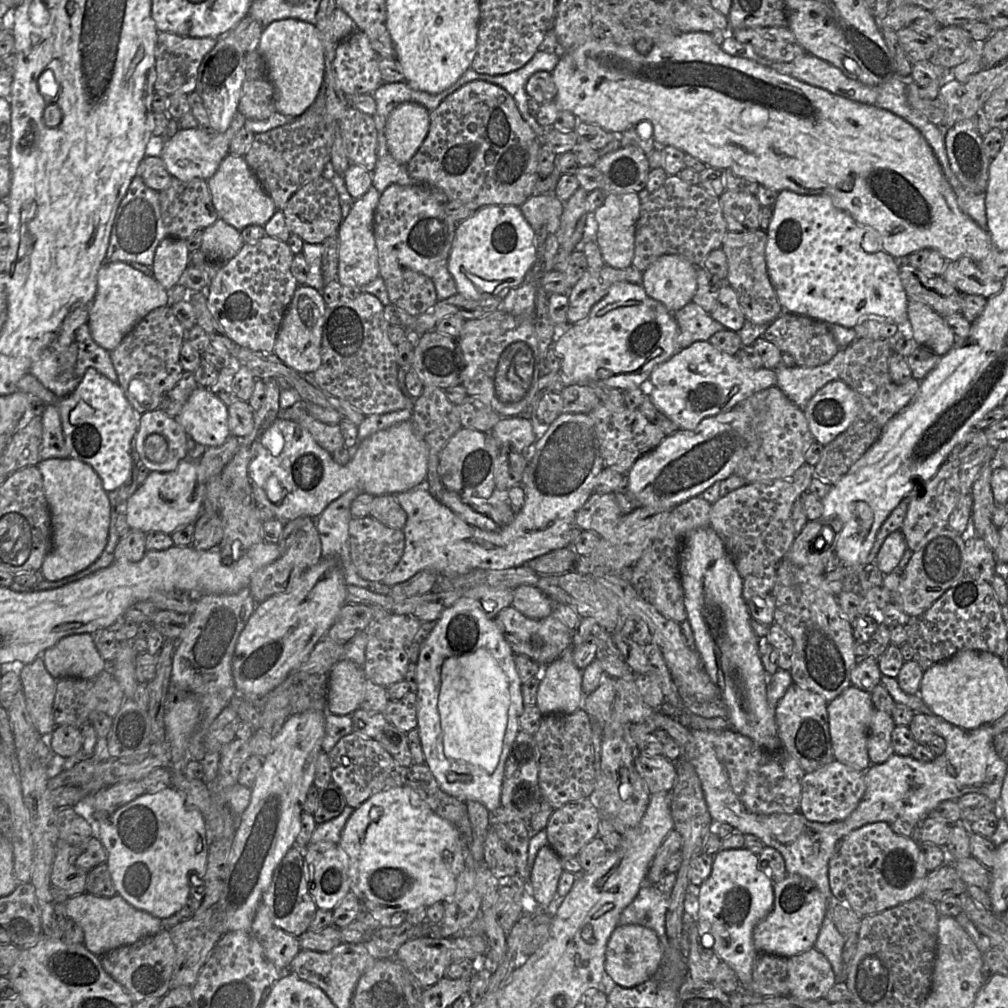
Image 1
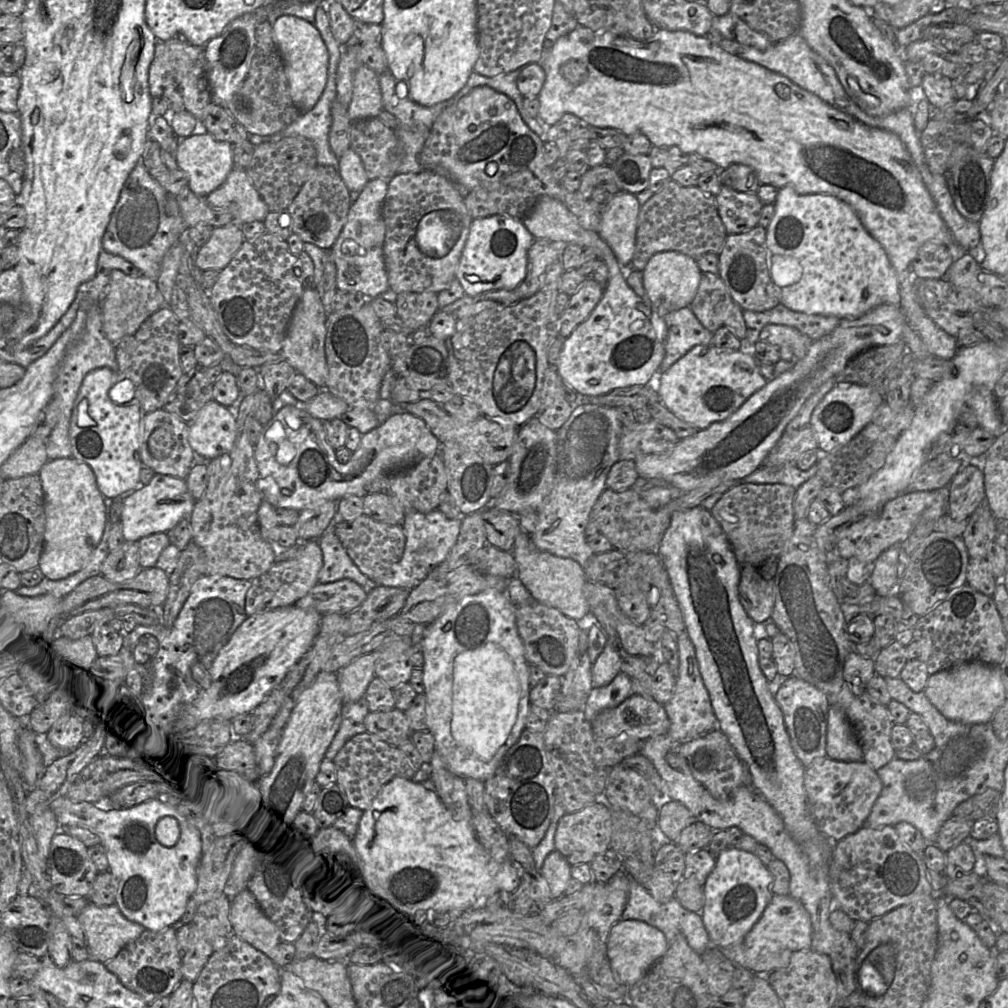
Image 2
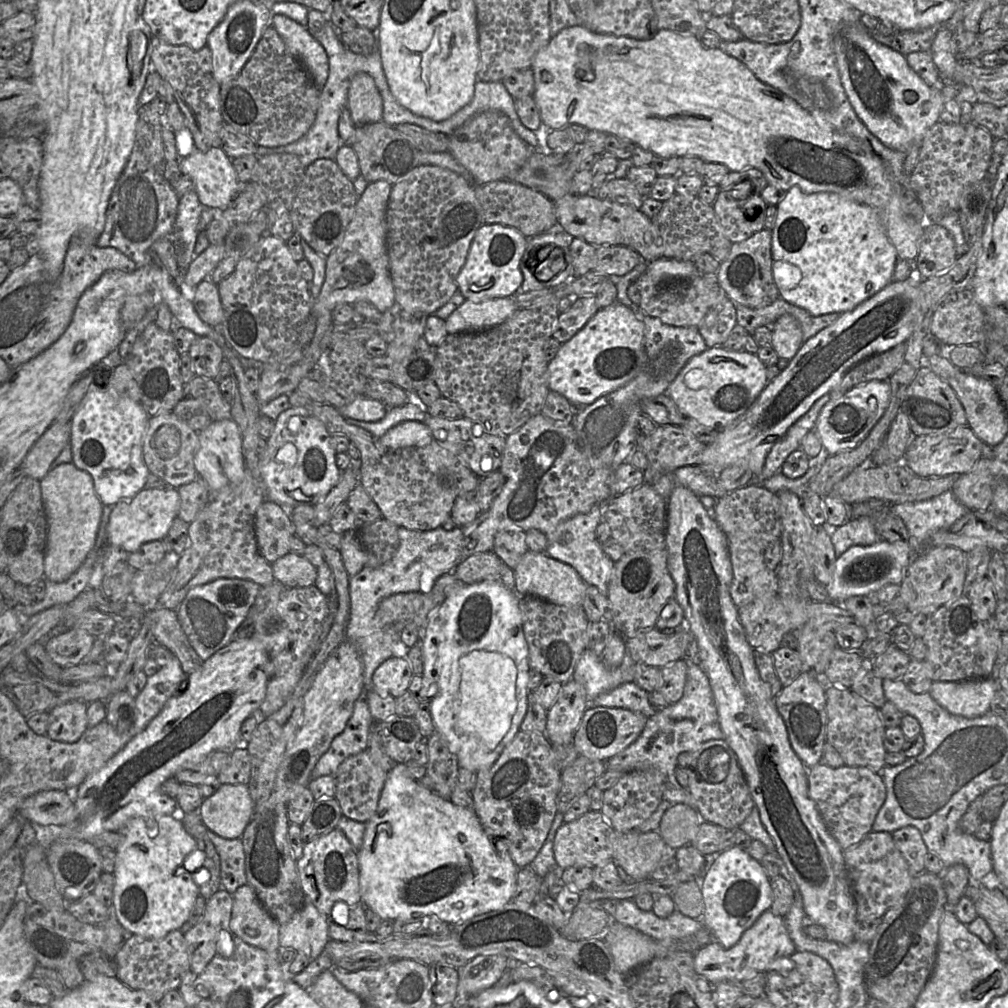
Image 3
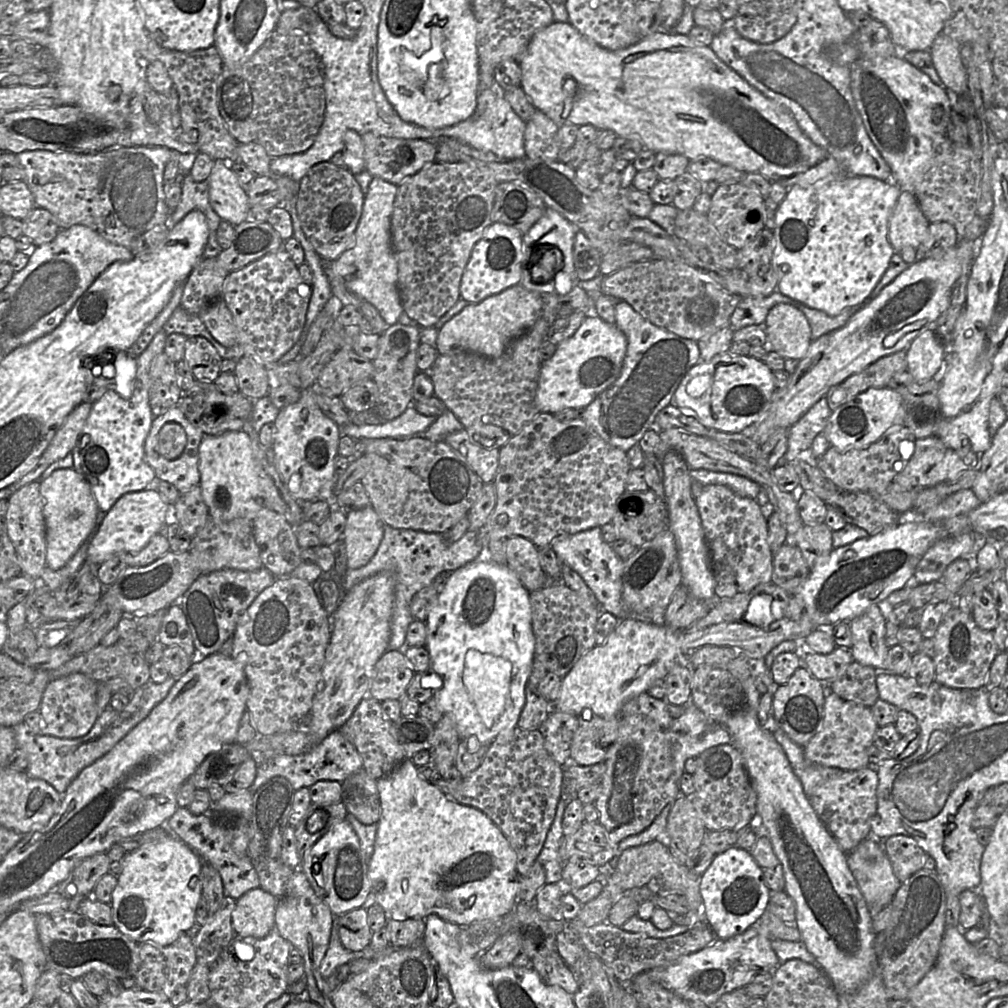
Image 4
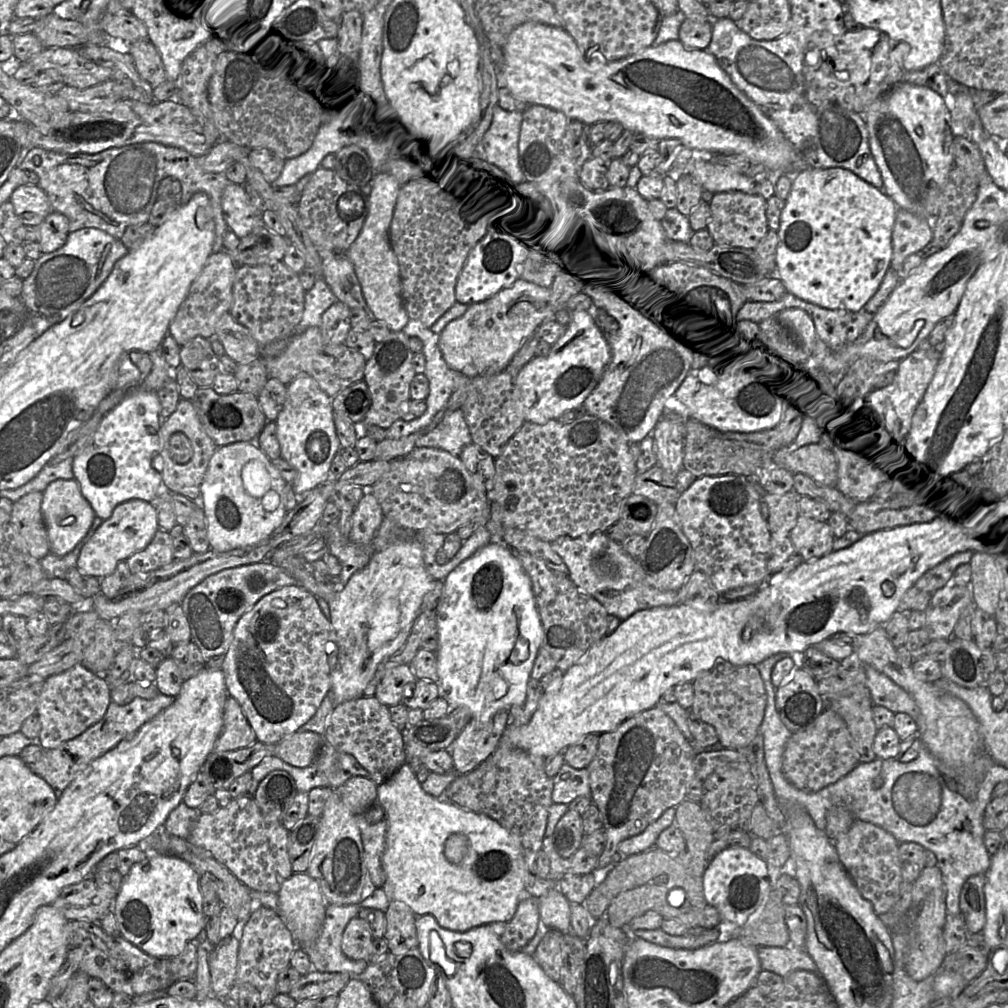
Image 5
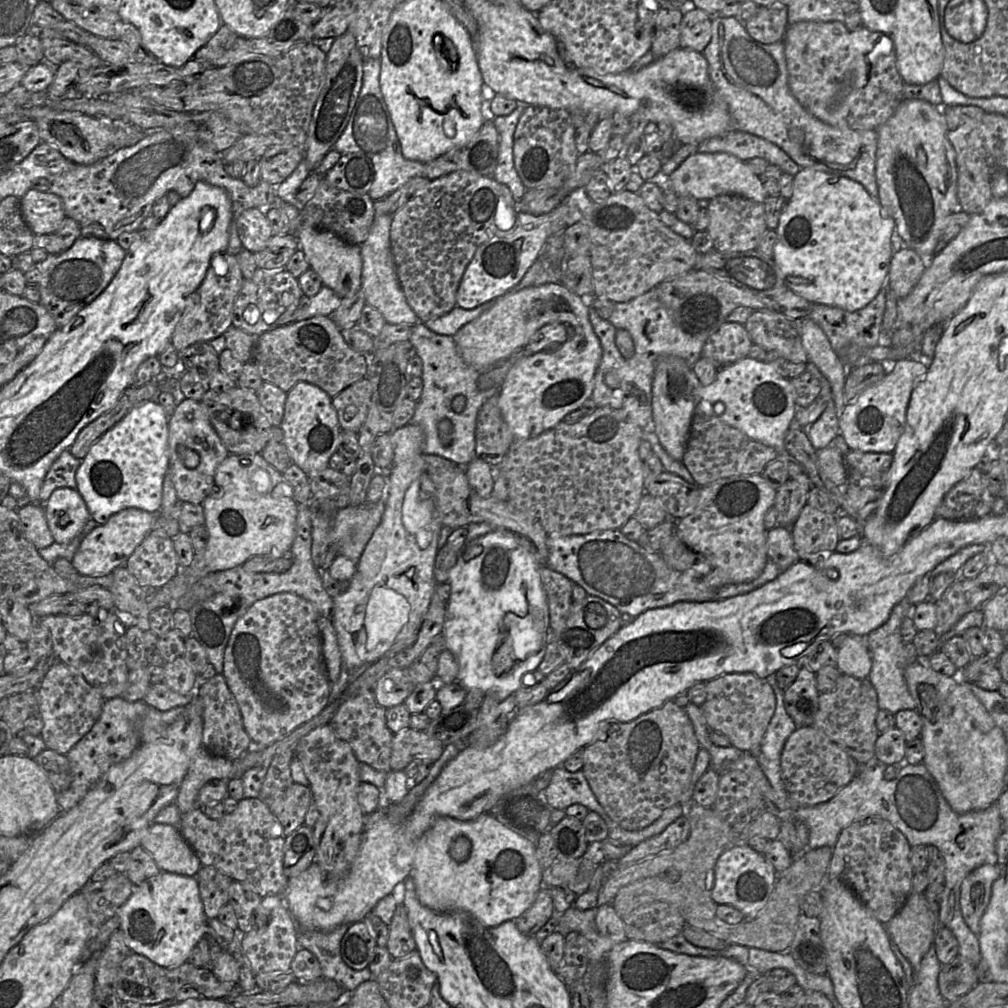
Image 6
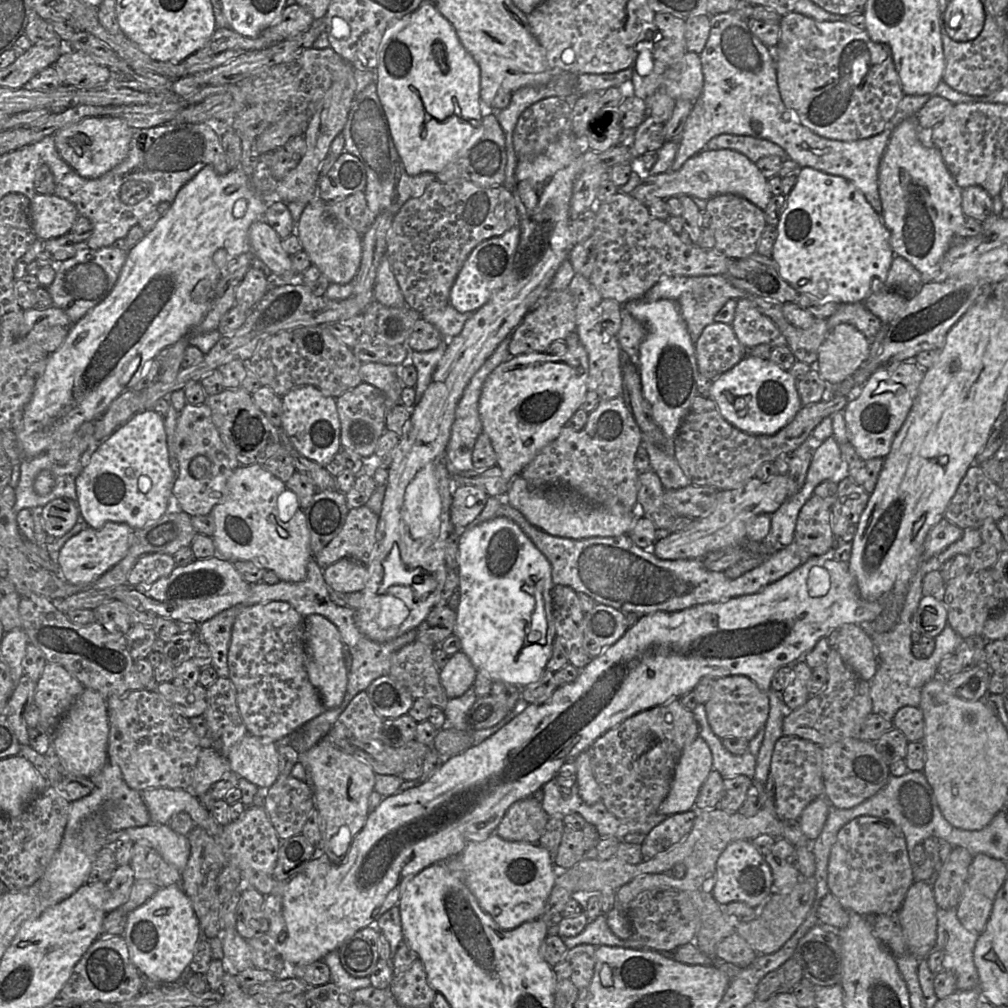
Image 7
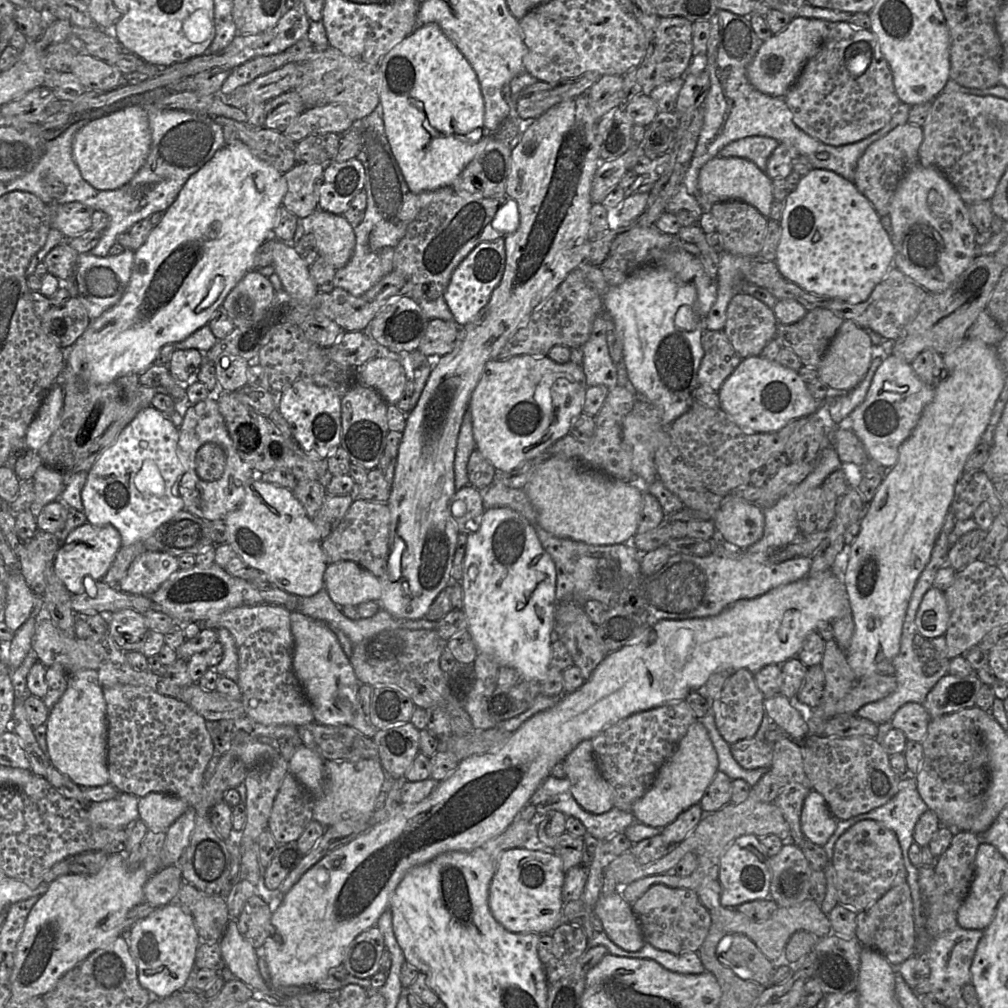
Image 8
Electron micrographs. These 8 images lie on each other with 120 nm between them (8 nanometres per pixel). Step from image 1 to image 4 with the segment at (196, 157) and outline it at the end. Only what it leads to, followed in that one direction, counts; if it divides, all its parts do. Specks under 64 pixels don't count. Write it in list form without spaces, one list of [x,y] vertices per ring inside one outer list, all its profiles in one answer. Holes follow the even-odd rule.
[[[214,161],[215,165],[207,179],[211,207],[222,220],[237,226],[250,216],[246,187],[238,181],[228,163]]]

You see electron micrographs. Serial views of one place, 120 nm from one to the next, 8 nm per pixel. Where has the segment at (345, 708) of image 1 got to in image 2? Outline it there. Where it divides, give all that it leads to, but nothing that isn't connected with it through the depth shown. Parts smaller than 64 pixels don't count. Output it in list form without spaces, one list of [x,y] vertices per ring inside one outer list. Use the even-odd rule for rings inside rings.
[[[377,652],[361,655],[337,672],[343,703],[363,699],[366,689],[375,677]]]

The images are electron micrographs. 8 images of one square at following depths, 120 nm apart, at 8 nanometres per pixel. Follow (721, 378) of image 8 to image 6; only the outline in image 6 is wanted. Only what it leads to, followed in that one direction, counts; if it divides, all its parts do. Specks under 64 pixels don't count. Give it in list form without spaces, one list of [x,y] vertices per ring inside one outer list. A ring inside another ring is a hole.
[[[724,322],[706,340],[702,356],[720,369],[747,357],[752,343],[743,324]]]

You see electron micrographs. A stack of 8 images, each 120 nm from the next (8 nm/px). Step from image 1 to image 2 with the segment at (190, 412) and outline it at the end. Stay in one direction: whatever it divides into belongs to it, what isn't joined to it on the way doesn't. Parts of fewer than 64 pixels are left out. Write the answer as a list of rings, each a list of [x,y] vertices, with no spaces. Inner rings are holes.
[[[215,400],[207,402],[189,425],[189,443],[194,452],[212,460],[234,446],[237,423],[233,410]]]

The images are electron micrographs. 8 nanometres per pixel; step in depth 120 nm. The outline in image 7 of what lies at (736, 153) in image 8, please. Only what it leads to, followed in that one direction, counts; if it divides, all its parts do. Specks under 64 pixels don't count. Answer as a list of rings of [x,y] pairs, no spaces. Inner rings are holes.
[[[720,134],[713,137],[706,145],[707,150],[732,149],[744,154],[756,163],[767,156],[778,156],[783,160],[790,159],[786,151],[778,144],[767,139],[747,135]]]

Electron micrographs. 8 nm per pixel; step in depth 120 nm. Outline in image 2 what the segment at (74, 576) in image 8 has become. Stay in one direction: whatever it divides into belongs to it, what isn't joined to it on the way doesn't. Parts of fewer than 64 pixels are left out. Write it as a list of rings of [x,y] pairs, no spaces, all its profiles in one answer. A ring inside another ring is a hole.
[[[156,473],[147,485],[133,492],[124,501],[121,522],[125,540],[139,541],[154,533],[167,533],[180,520],[189,518],[195,502],[185,479]]]

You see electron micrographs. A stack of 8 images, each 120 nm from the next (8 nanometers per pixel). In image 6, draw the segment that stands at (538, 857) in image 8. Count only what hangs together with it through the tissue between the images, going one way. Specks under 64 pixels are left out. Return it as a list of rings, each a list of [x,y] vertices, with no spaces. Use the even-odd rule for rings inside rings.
[[[491,813],[482,814],[470,821],[447,816],[434,818],[428,829],[413,842],[413,859],[408,877],[414,882],[419,902],[436,912],[466,912],[486,927],[515,921],[529,909],[541,890],[543,869],[537,858],[536,844],[512,829],[513,825]],[[459,836],[467,837],[471,843],[470,855],[464,862],[456,862],[449,854],[451,843]]]

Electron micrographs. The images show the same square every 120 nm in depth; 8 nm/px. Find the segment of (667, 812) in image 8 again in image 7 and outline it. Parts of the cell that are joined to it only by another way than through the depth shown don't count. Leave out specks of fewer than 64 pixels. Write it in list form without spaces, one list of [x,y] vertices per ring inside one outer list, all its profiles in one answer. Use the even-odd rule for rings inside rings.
[[[698,736],[683,750],[674,770],[669,793],[657,813],[671,816],[694,809],[700,788],[712,770],[711,750],[706,741]]]

